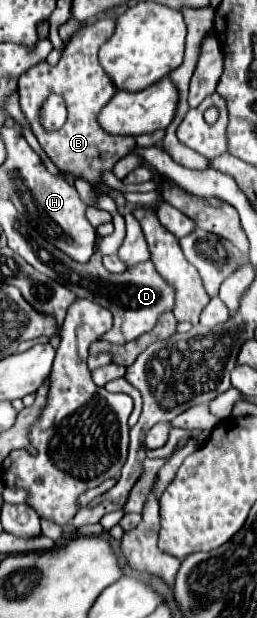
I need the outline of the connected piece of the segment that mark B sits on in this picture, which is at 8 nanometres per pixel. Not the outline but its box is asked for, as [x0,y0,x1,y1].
[18,17,136,183]

